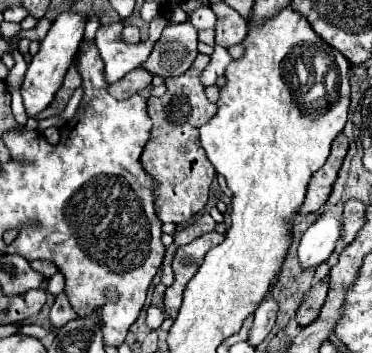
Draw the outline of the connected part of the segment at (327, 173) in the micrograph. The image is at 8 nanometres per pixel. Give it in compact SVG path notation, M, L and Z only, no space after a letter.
M339 133L337 139L333 141L331 155L327 157L327 163L317 173L313 173L309 187L307 187L305 203L301 205L299 213L315 213L321 205L325 205L325 201L331 193L331 185L337 179L337 171L343 163L343 157L347 155L347 149L349 149L349 141L343 133Z

